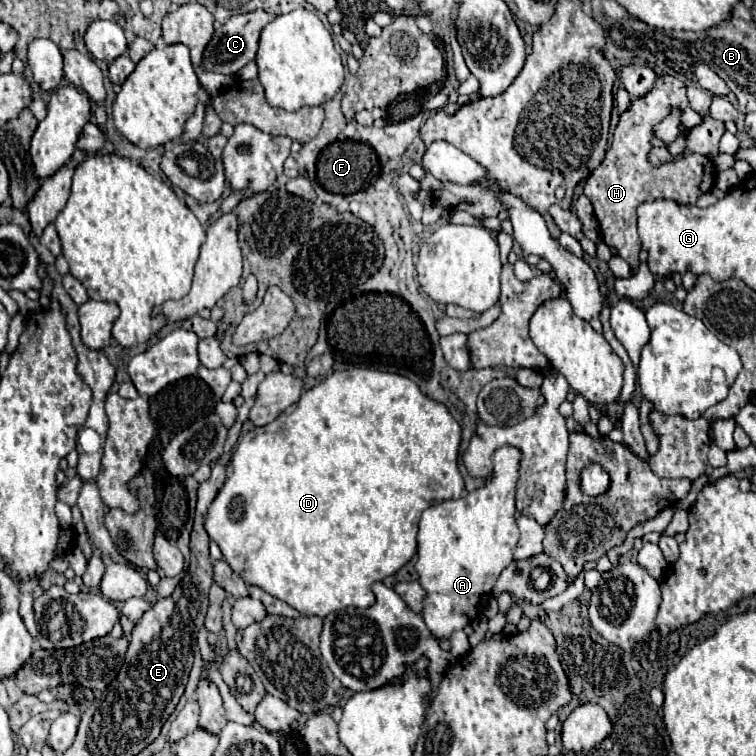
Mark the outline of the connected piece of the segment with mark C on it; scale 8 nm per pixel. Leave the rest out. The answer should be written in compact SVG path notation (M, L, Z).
M256 10L256 12L246 12L246 14L236 14L232 16L226 24L218 26L212 40L208 42L204 54L202 54L202 68L210 70L210 72L220 72L220 74L236 74L242 66L246 66L250 60L254 60L256 50L258 50L258 38L260 38L260 30L272 20L274 16L264 12L264 10Z

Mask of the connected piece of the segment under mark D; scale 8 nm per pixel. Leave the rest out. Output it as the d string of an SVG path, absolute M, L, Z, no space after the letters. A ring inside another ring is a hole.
M354 368L354 370L336 370L326 380L316 384L314 388L302 392L300 400L282 412L274 422L254 428L242 436L238 442L232 460L230 474L220 488L216 500L208 508L206 532L220 546L224 560L236 570L248 584L260 586L268 594L288 602L304 616L320 616L326 618L330 612L344 610L348 606L368 608L374 604L374 594L370 586L386 576L398 572L414 554L416 554L416 532L420 514L436 500L460 498L464 492L464 480L458 470L458 450L460 450L460 424L450 414L450 410L426 394L402 374L370 370L370 368Z

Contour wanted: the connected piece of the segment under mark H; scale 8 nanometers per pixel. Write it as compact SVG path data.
M664 74L656 80L656 86L648 94L644 94L644 98L632 98L630 108L620 114L604 162L588 176L584 184L584 194L594 206L594 216L598 220L602 240L608 246L616 248L618 256L624 258L632 270L638 270L638 252L642 248L636 232L636 206L644 200L656 198L674 198L680 204L694 204L696 198L702 194L700 188L712 188L714 184L714 170L710 166L710 158L702 154L688 154L670 160L662 166L654 166L648 160L654 138L652 128L660 120L664 120L674 108L678 112L684 112L688 108L686 84L676 76Z

